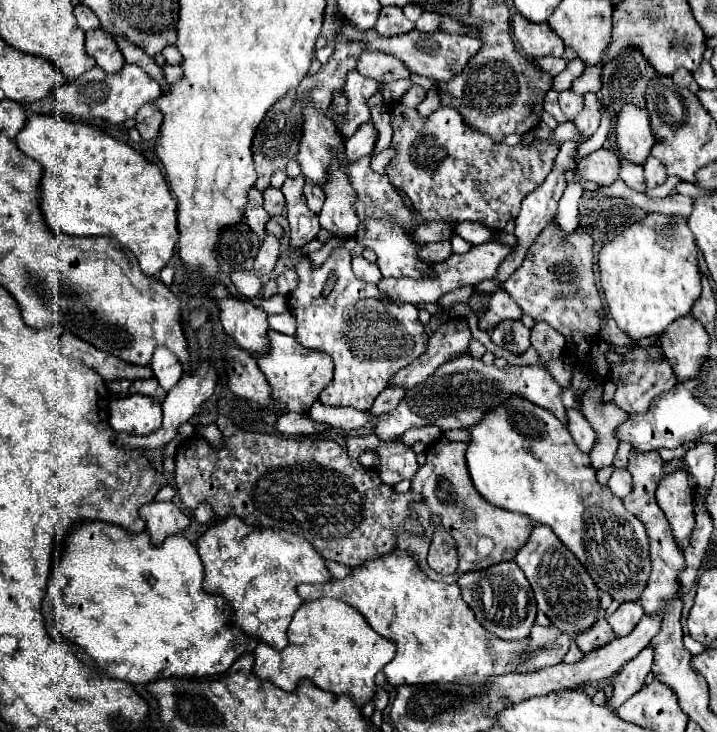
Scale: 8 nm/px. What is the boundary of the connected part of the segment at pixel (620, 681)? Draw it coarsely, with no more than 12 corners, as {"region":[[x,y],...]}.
{"region":[[644,648],[614,676],[612,696],[616,710],[644,686],[652,668],[652,648]]}

